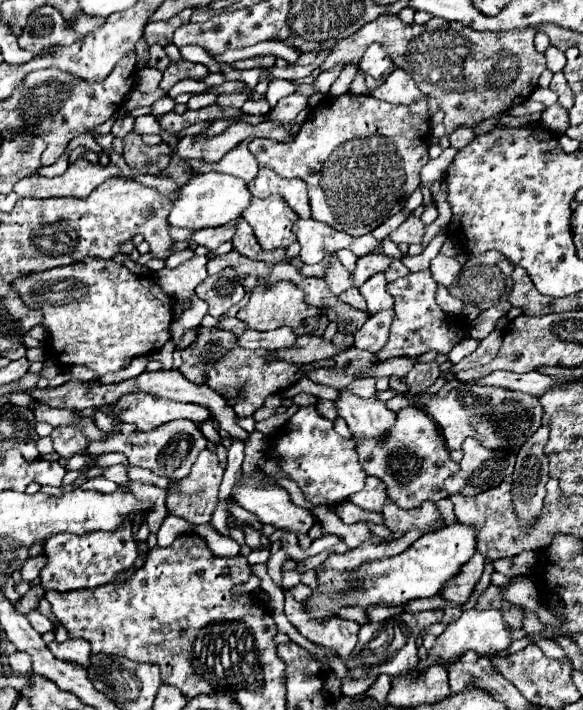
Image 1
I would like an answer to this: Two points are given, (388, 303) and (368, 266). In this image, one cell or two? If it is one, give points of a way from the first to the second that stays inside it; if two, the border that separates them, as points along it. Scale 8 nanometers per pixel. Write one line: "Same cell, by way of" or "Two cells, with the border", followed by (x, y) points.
Two cells, with the border (359, 289), (360, 286), (362, 286), (362, 284), (364, 284), (366, 280), (369, 280), (372, 276), (374, 276), (374, 274), (384, 273)

